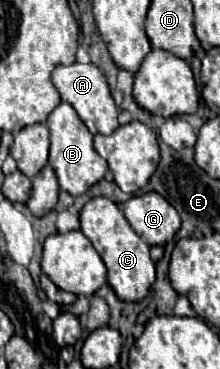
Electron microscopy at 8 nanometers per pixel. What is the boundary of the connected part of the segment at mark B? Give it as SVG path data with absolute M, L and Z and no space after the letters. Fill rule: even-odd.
M59 103L51 111L51 115L47 119L47 127L49 135L51 135L49 165L53 167L53 171L59 179L59 187L73 197L85 195L89 191L89 187L99 183L109 169L105 159L99 157L99 153L93 149L93 135L89 133L89 129L85 127L85 123L79 119L79 115L75 113L75 109L69 103Z

